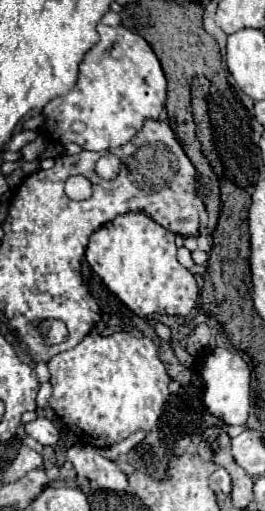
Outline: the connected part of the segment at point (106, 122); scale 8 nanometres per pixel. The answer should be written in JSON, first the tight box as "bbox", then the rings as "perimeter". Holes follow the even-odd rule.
{"bbox":[42,23,166,151],"perimeter":[[[98,23],[98,35],[100,41],[86,51],[80,63],[74,89],[42,109],[42,131],[48,139],[62,145],[78,143],[88,151],[108,151],[128,143],[146,119],[158,119],[166,101],[166,77],[160,61],[140,35],[122,25],[108,27],[102,23]],[[74,123],[82,123],[84,131],[74,133]]]}

